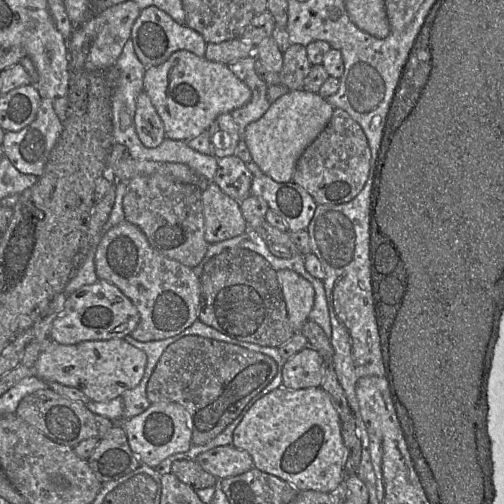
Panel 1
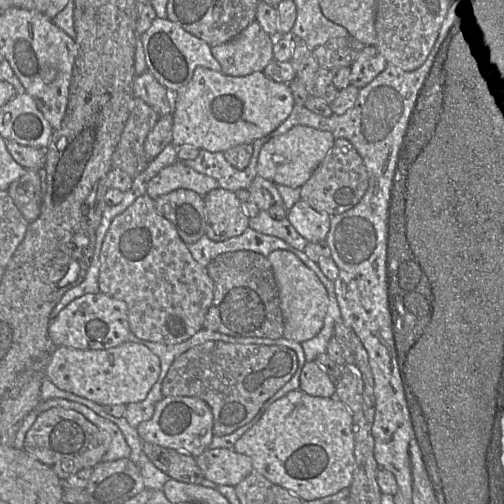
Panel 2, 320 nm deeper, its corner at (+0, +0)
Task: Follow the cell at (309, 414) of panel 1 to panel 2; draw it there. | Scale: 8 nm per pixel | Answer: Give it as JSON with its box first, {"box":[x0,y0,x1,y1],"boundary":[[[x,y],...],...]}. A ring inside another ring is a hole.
{"box":[234,390,355,500],"boundary":[[[292,390],[268,407],[259,421],[235,442],[234,450],[251,458],[254,472],[301,500],[323,498],[349,488],[351,484],[355,467],[353,416],[336,397],[319,397],[302,390]]]}

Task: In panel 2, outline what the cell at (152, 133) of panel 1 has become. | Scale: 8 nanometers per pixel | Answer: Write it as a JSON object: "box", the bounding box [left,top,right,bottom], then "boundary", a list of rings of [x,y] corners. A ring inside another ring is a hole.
{"box":[134,70,173,116],"boundary":[[[147,70],[136,76],[134,80],[134,95],[150,105],[159,116],[173,115],[173,99],[167,88]]]}

